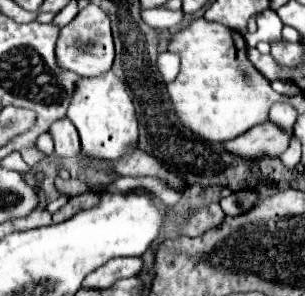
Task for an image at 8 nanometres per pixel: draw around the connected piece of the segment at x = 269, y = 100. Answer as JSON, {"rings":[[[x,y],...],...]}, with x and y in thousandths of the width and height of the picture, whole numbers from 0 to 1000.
{"rings":[[[652,61],[574,115],[554,169],[593,189],[587,257],[548,284],[574,378],[620,439],[692,480],[744,480],[790,459],[836,419],[875,405],[895,345],[941,338],[830,230],[810,203],[803,135],[764,95]]]}

